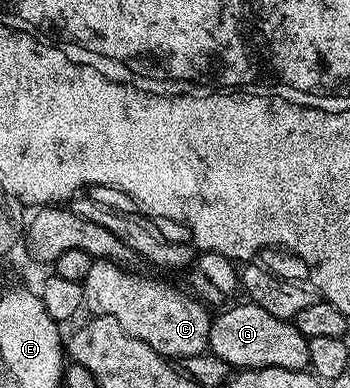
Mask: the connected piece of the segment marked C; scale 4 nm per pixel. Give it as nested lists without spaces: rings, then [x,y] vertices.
[[[95,259],[92,269],[88,269],[88,277],[82,283],[82,292],[86,298],[85,306],[91,307],[94,315],[107,315],[116,321],[132,337],[152,345],[156,353],[166,356],[171,361],[181,361],[193,355],[205,352],[210,346],[210,320],[212,318],[207,304],[194,298],[189,290],[181,286],[173,287],[170,283],[161,283],[158,279],[149,279],[146,275],[137,275],[121,263],[112,259]]]

